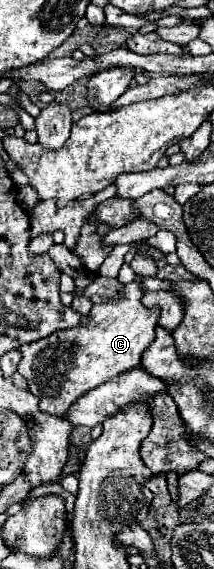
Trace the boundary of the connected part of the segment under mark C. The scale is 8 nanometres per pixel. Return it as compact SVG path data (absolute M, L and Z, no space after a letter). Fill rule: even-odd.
M136 275L132 283L128 283L118 297L112 297L106 303L92 305L90 313L82 319L82 323L74 329L62 329L54 331L46 339L38 339L34 343L22 345L18 351L22 353L22 363L18 367L18 373L28 379L30 393L34 393L40 399L40 411L64 417L70 403L74 403L82 393L96 389L102 383L108 383L116 375L130 371L134 367L140 367L140 357L144 349L154 341L156 325L158 325L158 309L144 307L142 297L146 295L146 289L142 287L142 275Z

